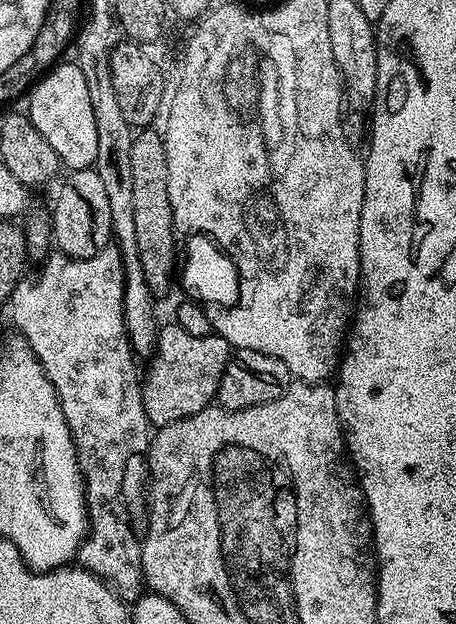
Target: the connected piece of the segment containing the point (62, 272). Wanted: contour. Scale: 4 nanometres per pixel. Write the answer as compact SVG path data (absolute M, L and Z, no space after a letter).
M110 243L94 258L70 260L60 258L56 272L42 272L36 280L25 278L12 291L10 309L15 331L34 350L46 378L58 394L66 426L70 426L80 474L84 477L84 502L88 505L88 535L80 544L78 564L87 568L111 588L119 600L135 602L145 591L142 570L141 537L136 536L128 521L128 508L124 505L124 475L128 463L135 456L143 457L150 447L150 425L146 406L142 372L136 369L137 357L128 340L124 325L124 271L122 258L115 243Z

